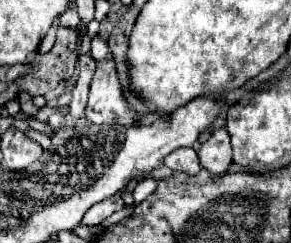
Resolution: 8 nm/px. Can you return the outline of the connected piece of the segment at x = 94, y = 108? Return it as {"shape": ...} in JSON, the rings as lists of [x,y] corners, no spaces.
{"shape":[[[97,34],[91,42],[91,56],[97,60],[97,72],[91,80],[91,90],[89,90],[89,102],[85,108],[85,120],[91,124],[121,124],[121,126],[135,126],[137,124],[137,112],[129,106],[123,86],[117,78],[117,66],[111,56],[109,42]]]}

